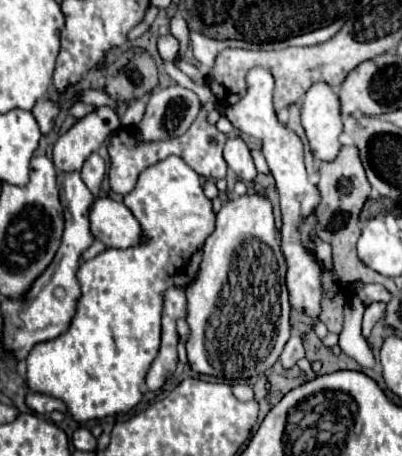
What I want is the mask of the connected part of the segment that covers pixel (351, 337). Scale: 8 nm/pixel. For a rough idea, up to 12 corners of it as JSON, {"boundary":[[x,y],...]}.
{"boundary":[[357,297],[345,307],[341,351],[361,367],[375,367],[361,335],[365,307]]}

